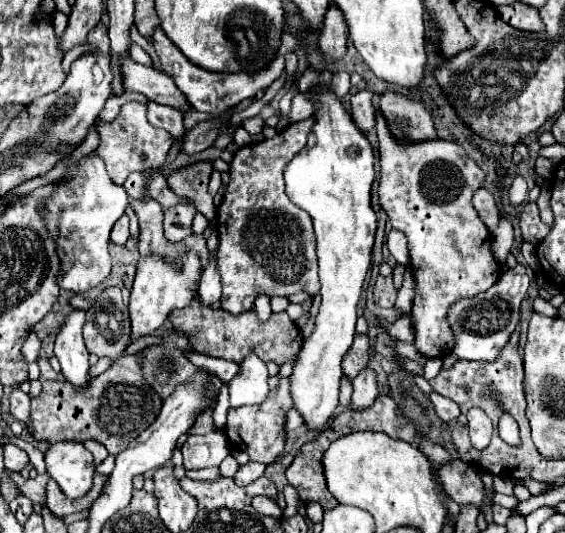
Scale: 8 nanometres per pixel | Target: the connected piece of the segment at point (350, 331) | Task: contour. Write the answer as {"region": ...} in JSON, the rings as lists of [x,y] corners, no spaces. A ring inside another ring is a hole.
{"region":[[[333,93],[313,97],[317,101],[315,127],[307,147],[287,165],[287,197],[313,217],[317,235],[321,307],[315,331],[305,339],[291,375],[291,397],[309,429],[319,429],[333,415],[339,403],[341,359],[353,343],[357,301],[371,265],[371,249],[377,231],[377,215],[371,209],[373,147],[357,131],[351,115]]]}

